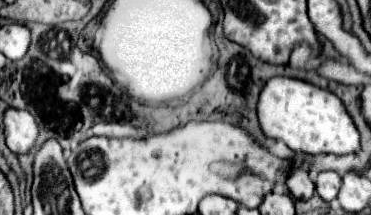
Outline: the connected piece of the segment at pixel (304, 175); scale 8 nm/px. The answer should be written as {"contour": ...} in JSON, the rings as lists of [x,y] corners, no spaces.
{"contour":[[[290,169],[286,175],[286,185],[296,199],[310,199],[314,195],[314,181],[310,179],[306,169],[300,171]]]}

